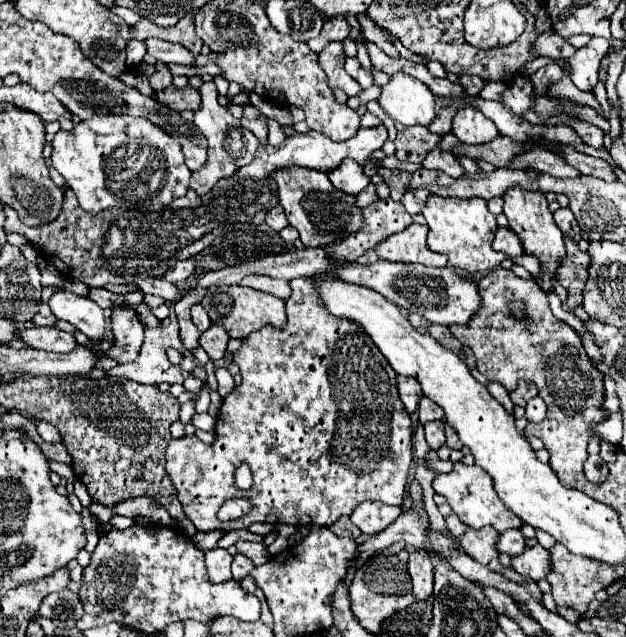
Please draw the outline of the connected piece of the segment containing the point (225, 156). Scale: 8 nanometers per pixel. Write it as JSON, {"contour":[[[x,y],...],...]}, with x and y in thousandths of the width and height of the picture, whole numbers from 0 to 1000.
{"contour":[[[326,129],[319,138],[319,173],[310,176],[310,195],[316,198],[316,204],[332,217],[332,245],[335,251],[329,254],[329,264],[310,267],[304,279],[304,295],[310,295],[316,305],[329,305],[351,279],[364,279],[371,276],[383,261],[393,261],[396,254],[403,254],[409,235],[412,235],[412,217],[399,207],[390,204],[383,188],[374,185],[364,170],[348,163],[348,141],[342,129]]]}

